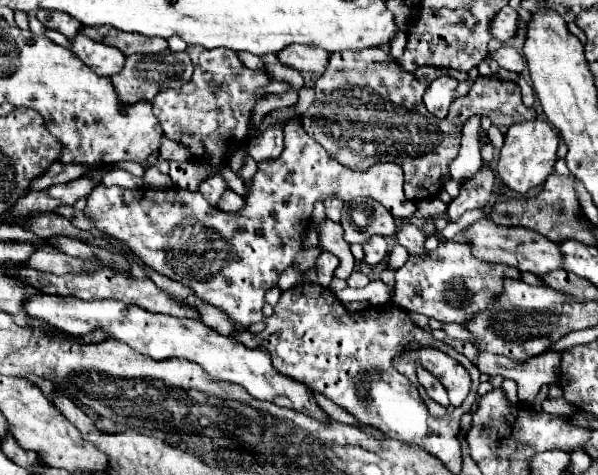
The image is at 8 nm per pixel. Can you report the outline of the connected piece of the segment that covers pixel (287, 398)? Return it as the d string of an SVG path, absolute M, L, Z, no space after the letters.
M34 296L26 302L26 312L32 318L40 318L50 322L54 328L60 328L68 334L88 334L96 328L112 334L116 340L126 342L130 348L138 350L140 354L150 354L152 358L166 360L166 358L186 358L200 364L212 378L234 382L246 388L248 394L254 398L274 402L278 406L308 414L320 422L328 422L328 414L318 406L314 394L302 384L286 374L280 374L270 360L270 352L264 346L246 348L244 344L222 336L198 320L192 318L174 318L166 314L152 314L138 306L128 306L118 300L80 300L80 298L62 298L62 296Z

